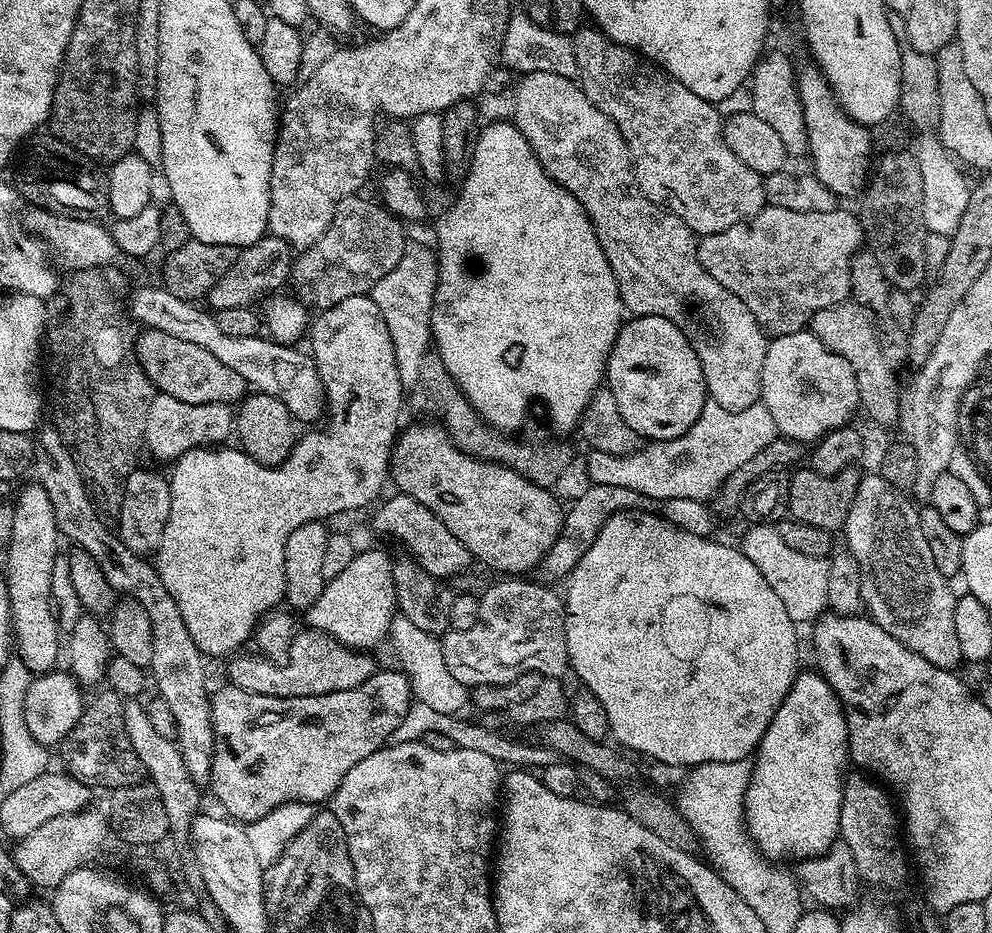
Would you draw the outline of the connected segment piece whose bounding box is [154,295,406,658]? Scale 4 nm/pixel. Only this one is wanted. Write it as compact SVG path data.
M371 295L355 296L346 298L346 302L338 302L338 306L330 306L319 313L320 316L311 321L310 337L312 336L312 348L310 355L318 366L318 374L322 378L324 398L327 411L332 411L332 425L328 433L320 440L320 448L324 453L320 456L320 464L304 464L303 443L297 442L292 448L287 460L283 460L274 467L259 464L254 458L250 458L239 447L233 446L209 446L207 448L195 448L186 454L182 454L179 460L171 465L172 476L168 480L170 486L170 518L166 522L166 530L162 530L162 542L156 547L154 563L157 572L162 578L162 586L170 590L170 598L178 602L178 610L182 610L182 622L186 622L186 630L190 630L190 638L194 638L194 646L198 646L200 655L205 658L211 656L233 655L244 643L253 639L258 625L264 617L269 615L277 607L276 603L284 600L286 588L286 574L284 563L286 562L286 542L298 526L302 526L311 520L323 521L324 516L336 516L339 512L356 512L364 508L384 488L384 480L389 479L390 465L392 462L392 450L396 446L396 438L401 431L400 407L406 404L406 389L398 378L398 362L394 362L394 342L390 342L390 330L386 330L386 321L382 318L382 310L374 306Z

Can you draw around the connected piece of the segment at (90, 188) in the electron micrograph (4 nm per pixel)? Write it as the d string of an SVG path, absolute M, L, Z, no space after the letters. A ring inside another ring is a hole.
M33 134L27 140L21 143L18 151L14 156L14 168L16 164L16 180L14 179L14 187L21 197L24 196L29 200L29 205L46 208L49 210L63 210L68 214L83 213L84 200L93 208L94 211L105 211L108 203L108 177L96 173L97 165L88 157L81 154L78 150L74 150L74 146L70 146L66 142L62 142L57 136L51 134Z

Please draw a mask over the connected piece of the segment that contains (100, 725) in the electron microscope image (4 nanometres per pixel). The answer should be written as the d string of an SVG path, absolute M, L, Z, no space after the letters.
M104 690L93 704L91 701L85 707L74 730L70 730L70 734L66 734L66 738L59 745L58 751L64 755L63 767L76 779L84 781L89 786L113 790L145 779L142 758L138 758L138 750L130 746L130 738L126 734L125 703L125 697L119 693Z

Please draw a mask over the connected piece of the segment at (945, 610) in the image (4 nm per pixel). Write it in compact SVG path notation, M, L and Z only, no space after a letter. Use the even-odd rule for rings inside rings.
M879 474L861 475L860 485L856 488L854 502L850 506L850 514L846 518L842 535L848 539L846 551L853 555L860 567L861 598L867 615L875 620L886 634L898 638L902 646L914 650L926 662L939 668L959 669L962 664L958 637L954 630L954 612L957 593L952 593L949 581L938 574L938 566L934 566L934 557L930 555L930 546L922 534L920 514L917 505L908 496Z

